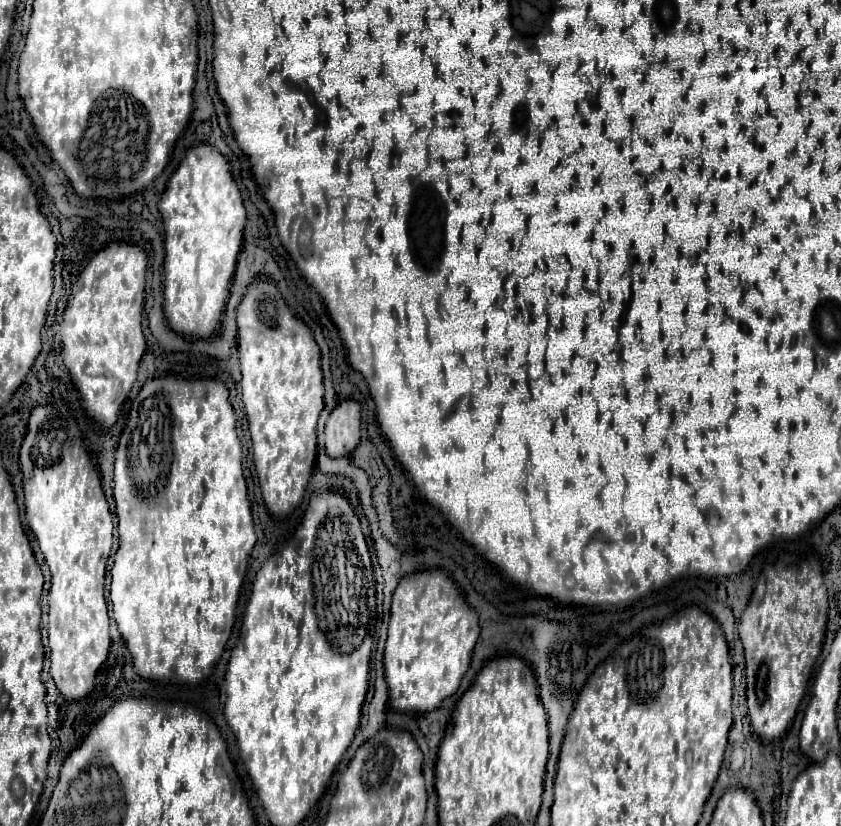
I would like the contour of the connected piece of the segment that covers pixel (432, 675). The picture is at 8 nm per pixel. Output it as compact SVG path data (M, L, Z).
M443 570L405 576L393 592L383 660L389 708L415 714L437 710L445 698L457 692L461 678L469 670L477 638L477 612L465 604L455 582Z

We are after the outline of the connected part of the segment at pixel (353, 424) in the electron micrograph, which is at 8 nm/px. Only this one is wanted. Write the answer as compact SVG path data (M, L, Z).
M353 400L339 402L325 424L325 450L331 458L351 456L361 438L361 406Z

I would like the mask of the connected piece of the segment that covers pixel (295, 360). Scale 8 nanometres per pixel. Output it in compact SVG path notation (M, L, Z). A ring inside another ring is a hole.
M259 278L253 280L243 302L239 304L239 366L241 366L241 388L243 402L249 418L249 432L253 438L253 456L257 478L261 484L263 500L267 510L275 518L289 516L301 502L311 480L311 472L315 468L317 456L317 420L323 410L323 372L321 372L321 352L311 334L311 330L295 318L295 314L285 304L277 286Z

